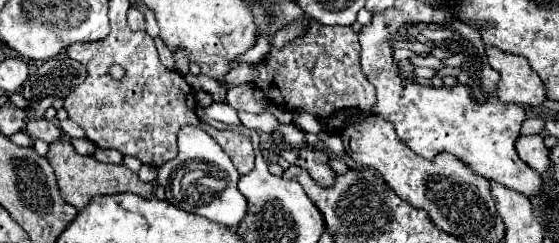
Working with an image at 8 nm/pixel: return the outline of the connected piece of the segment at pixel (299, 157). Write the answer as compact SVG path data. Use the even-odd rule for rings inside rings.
M288 148L280 156L286 158L290 164L306 168L310 172L310 176L320 186L334 184L334 172L330 170L328 156L322 150L316 150L316 148Z

